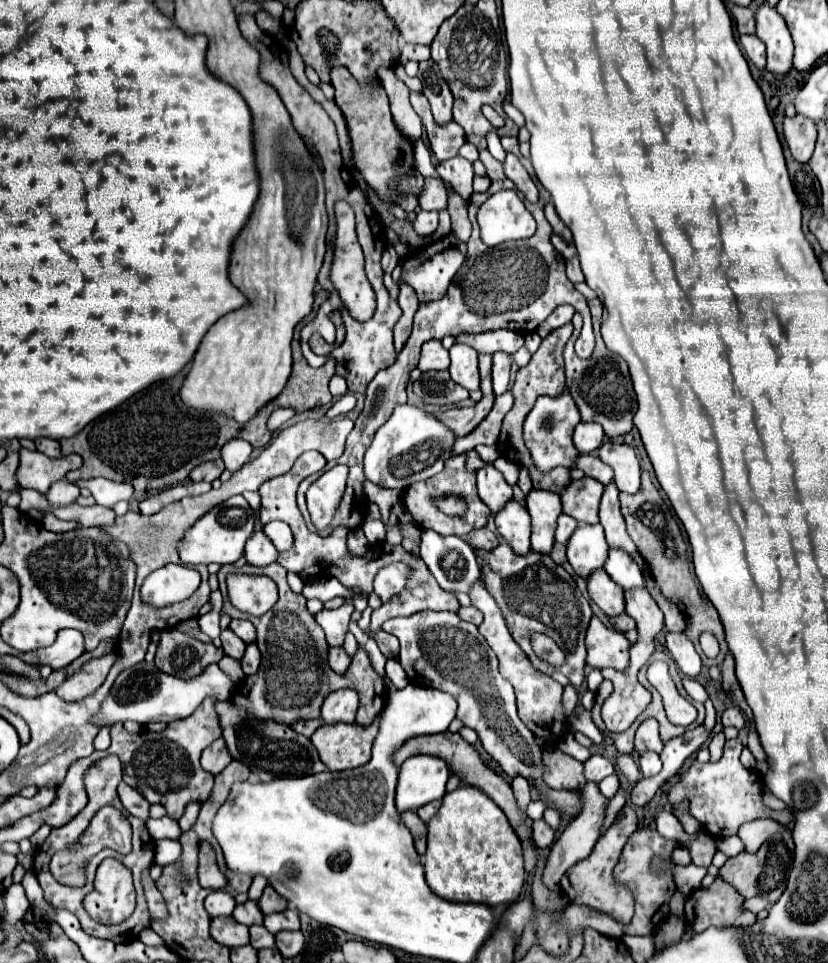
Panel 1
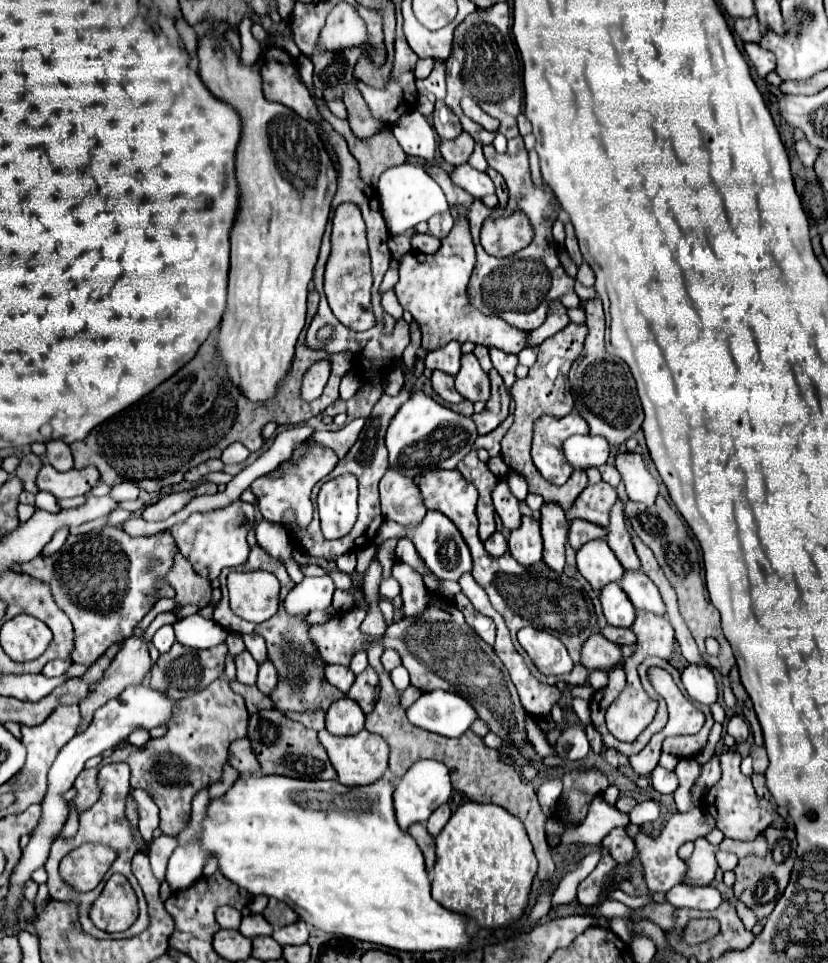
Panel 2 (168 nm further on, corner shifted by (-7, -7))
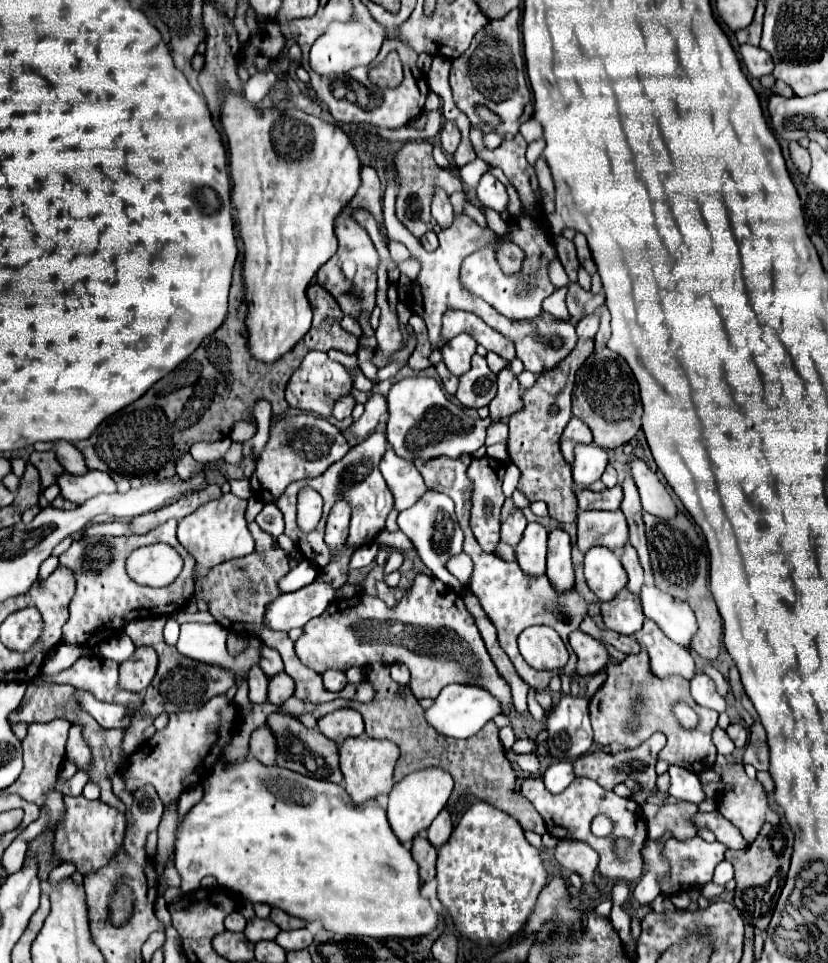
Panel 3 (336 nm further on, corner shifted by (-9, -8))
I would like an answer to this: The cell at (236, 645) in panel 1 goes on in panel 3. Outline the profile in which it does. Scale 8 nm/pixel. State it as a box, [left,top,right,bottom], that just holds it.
[248,665,268,703]

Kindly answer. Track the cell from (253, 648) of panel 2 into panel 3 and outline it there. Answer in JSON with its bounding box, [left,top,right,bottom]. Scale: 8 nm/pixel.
[258,645,284,677]

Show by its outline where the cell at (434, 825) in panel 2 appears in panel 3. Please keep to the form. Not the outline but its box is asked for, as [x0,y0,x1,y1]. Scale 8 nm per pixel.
[428,809,452,847]

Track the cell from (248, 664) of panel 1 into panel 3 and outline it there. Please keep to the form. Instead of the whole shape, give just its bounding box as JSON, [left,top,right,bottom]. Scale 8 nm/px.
[268,671,294,705]

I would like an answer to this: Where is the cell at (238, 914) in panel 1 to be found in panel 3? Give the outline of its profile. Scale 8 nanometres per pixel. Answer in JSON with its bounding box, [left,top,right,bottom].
[244,917,280,943]

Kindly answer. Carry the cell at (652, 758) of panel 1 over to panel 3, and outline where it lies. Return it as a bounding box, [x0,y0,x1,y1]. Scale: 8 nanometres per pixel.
[668,765,706,803]

